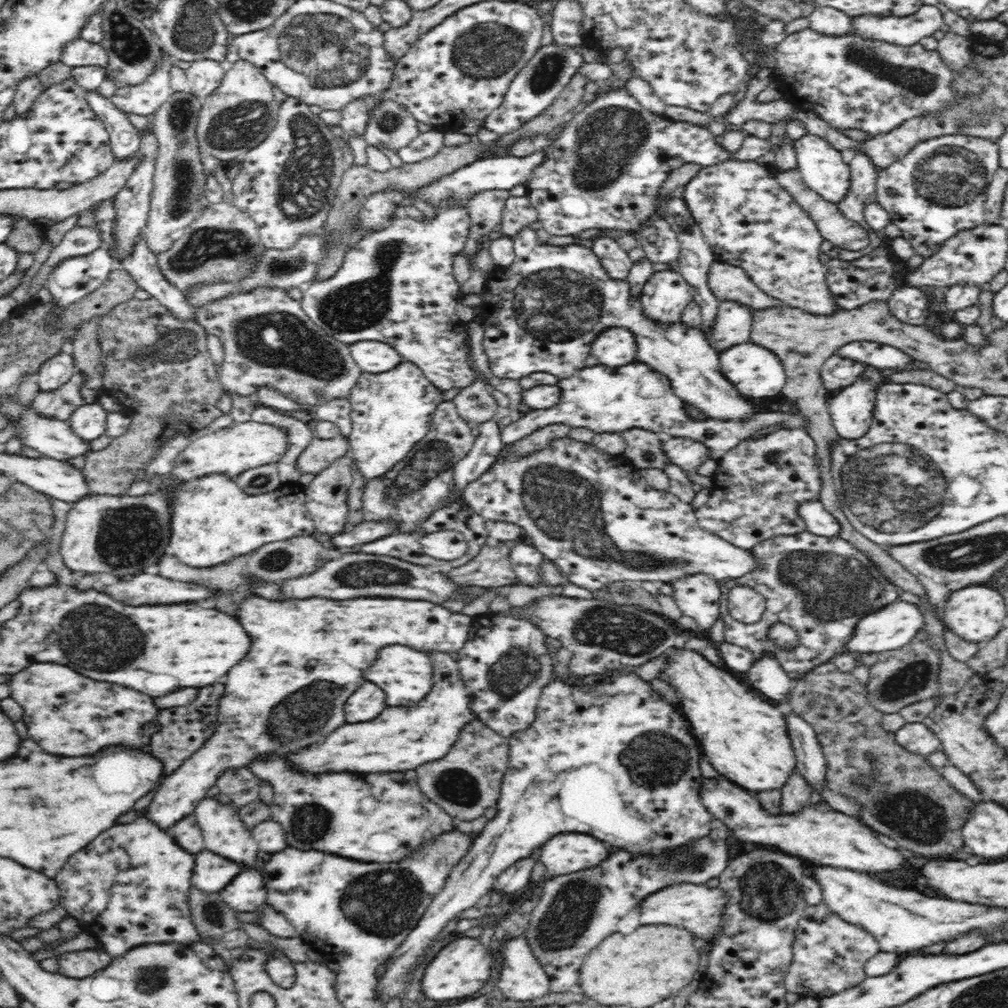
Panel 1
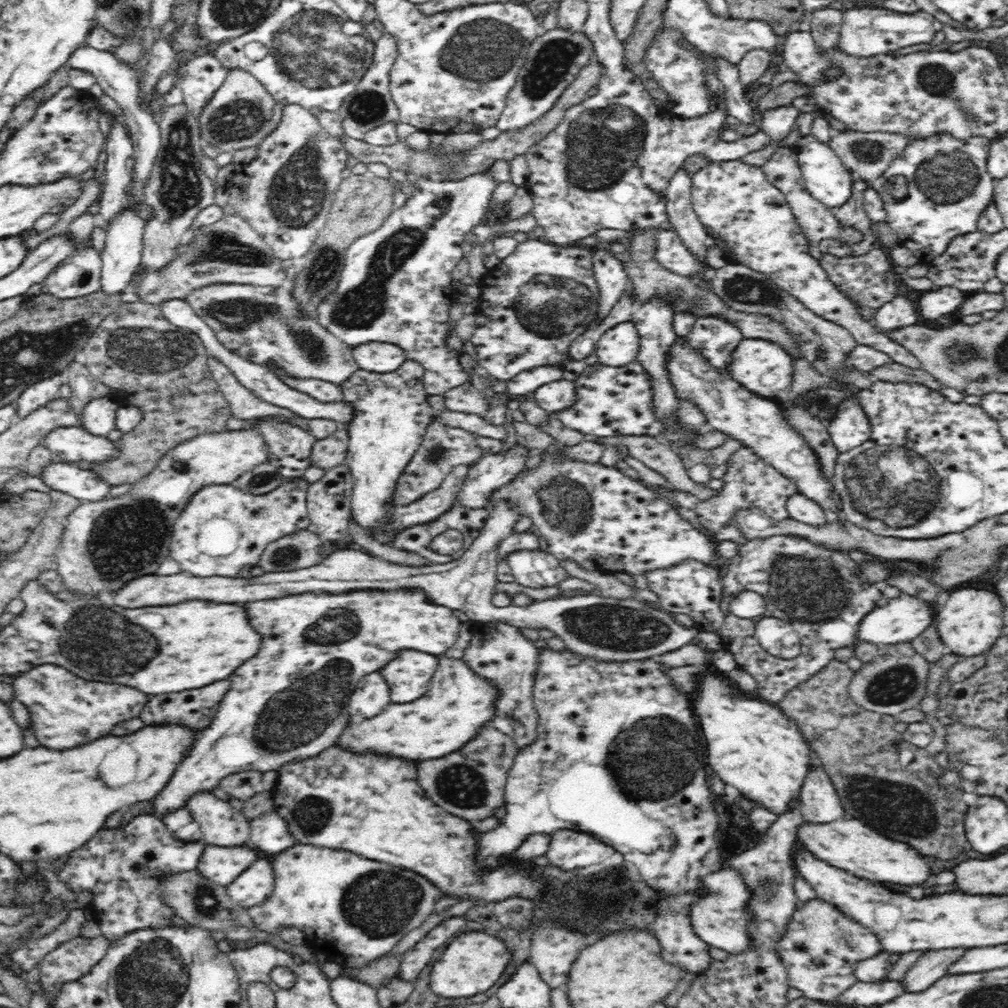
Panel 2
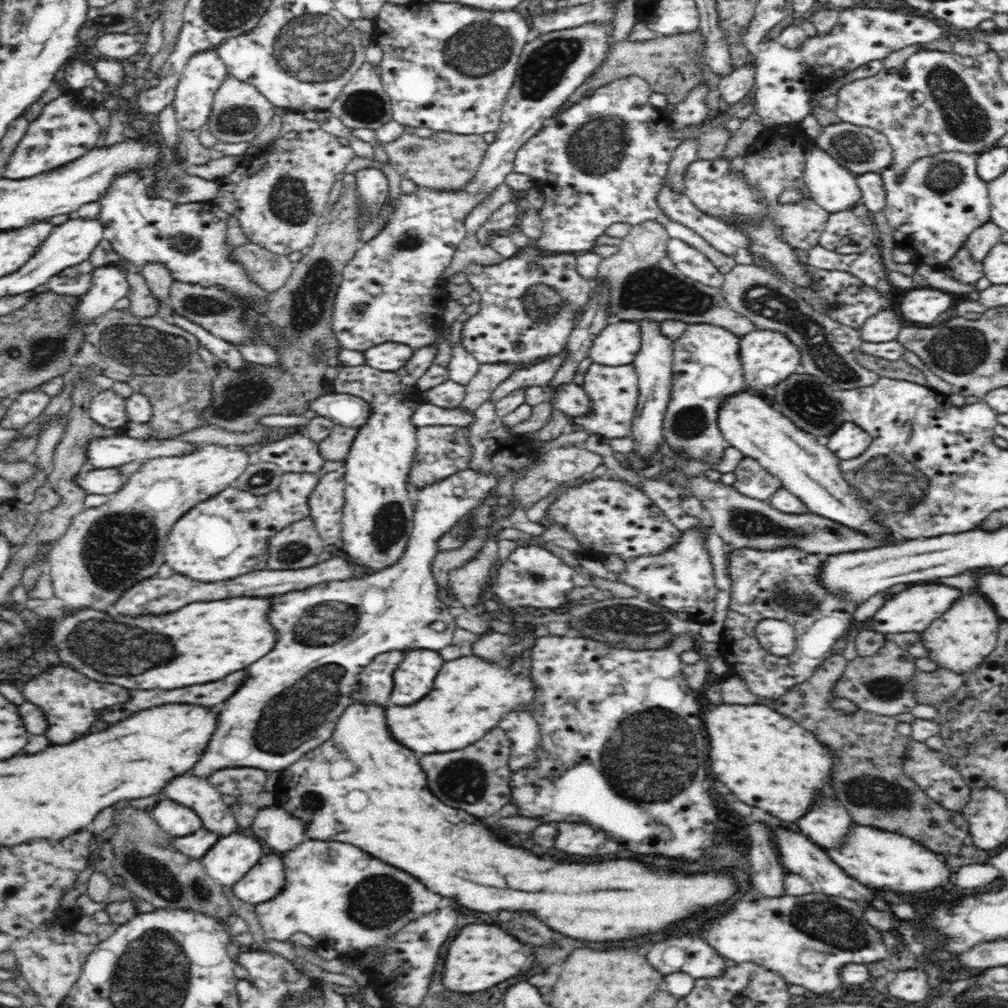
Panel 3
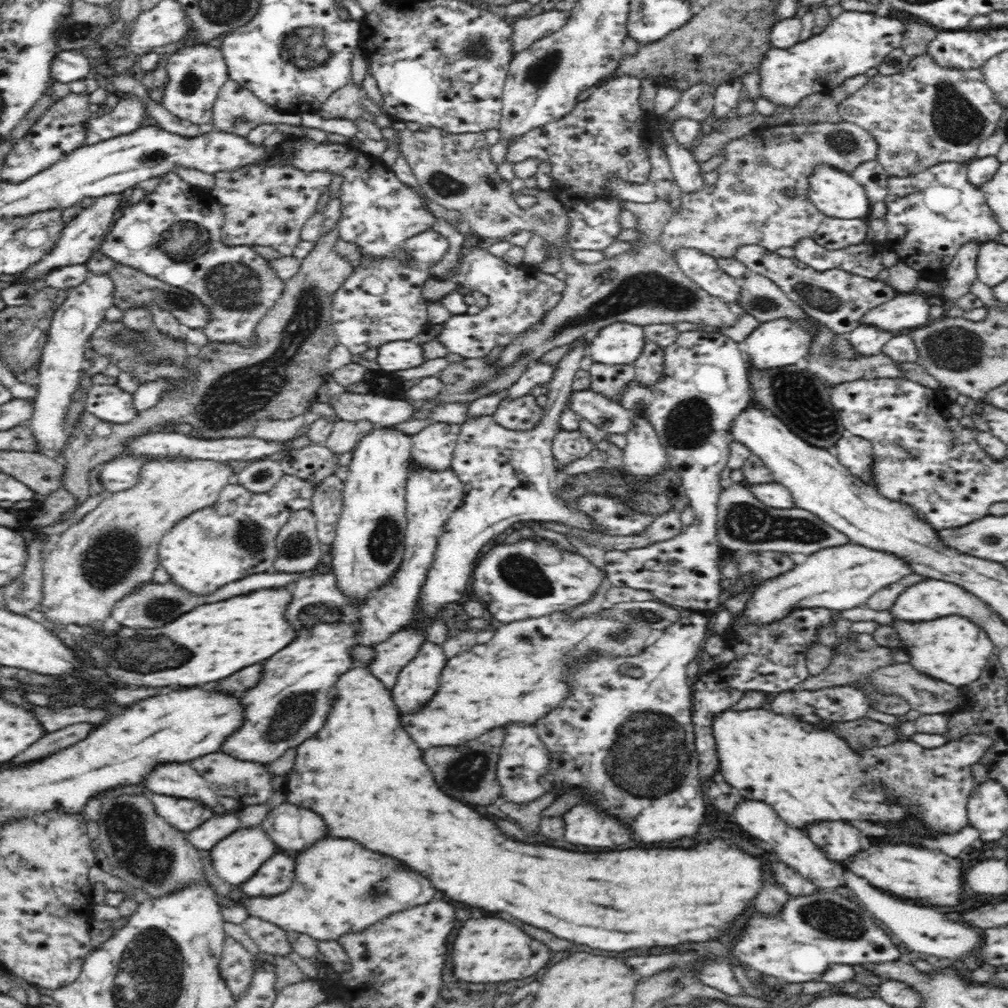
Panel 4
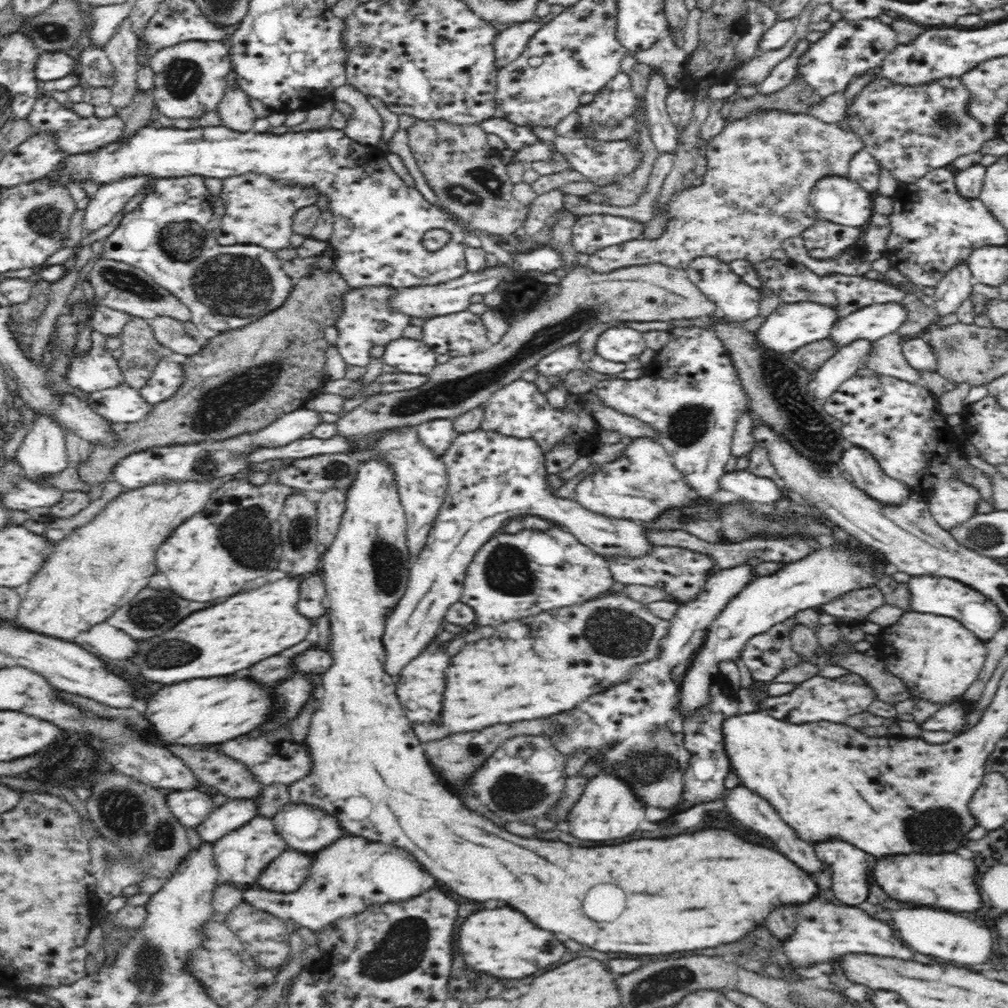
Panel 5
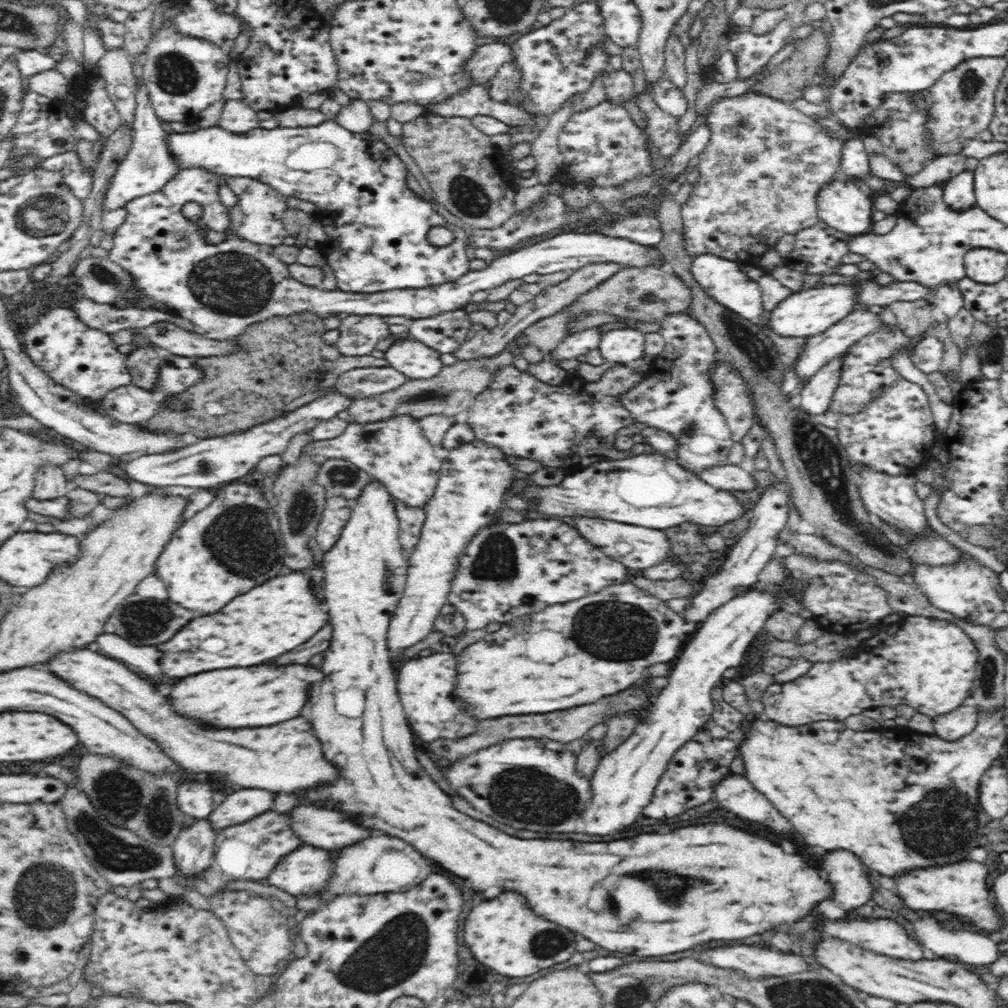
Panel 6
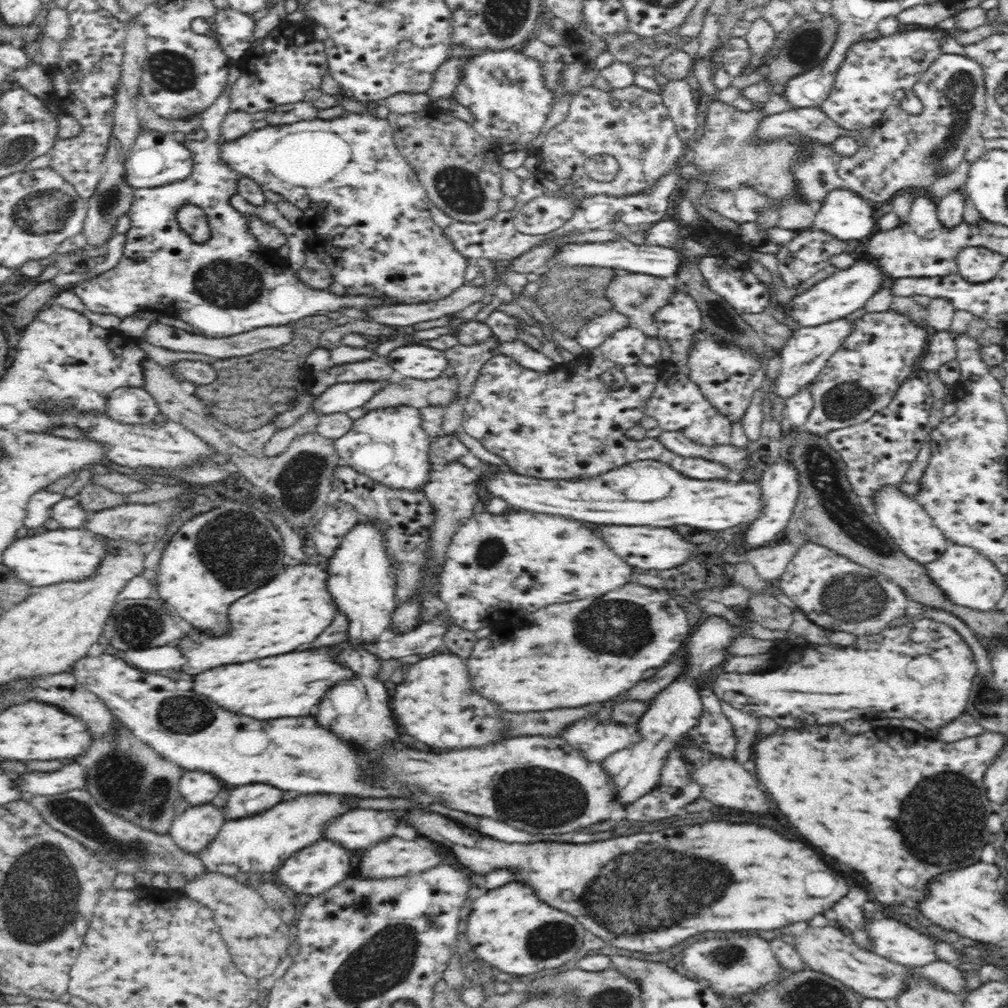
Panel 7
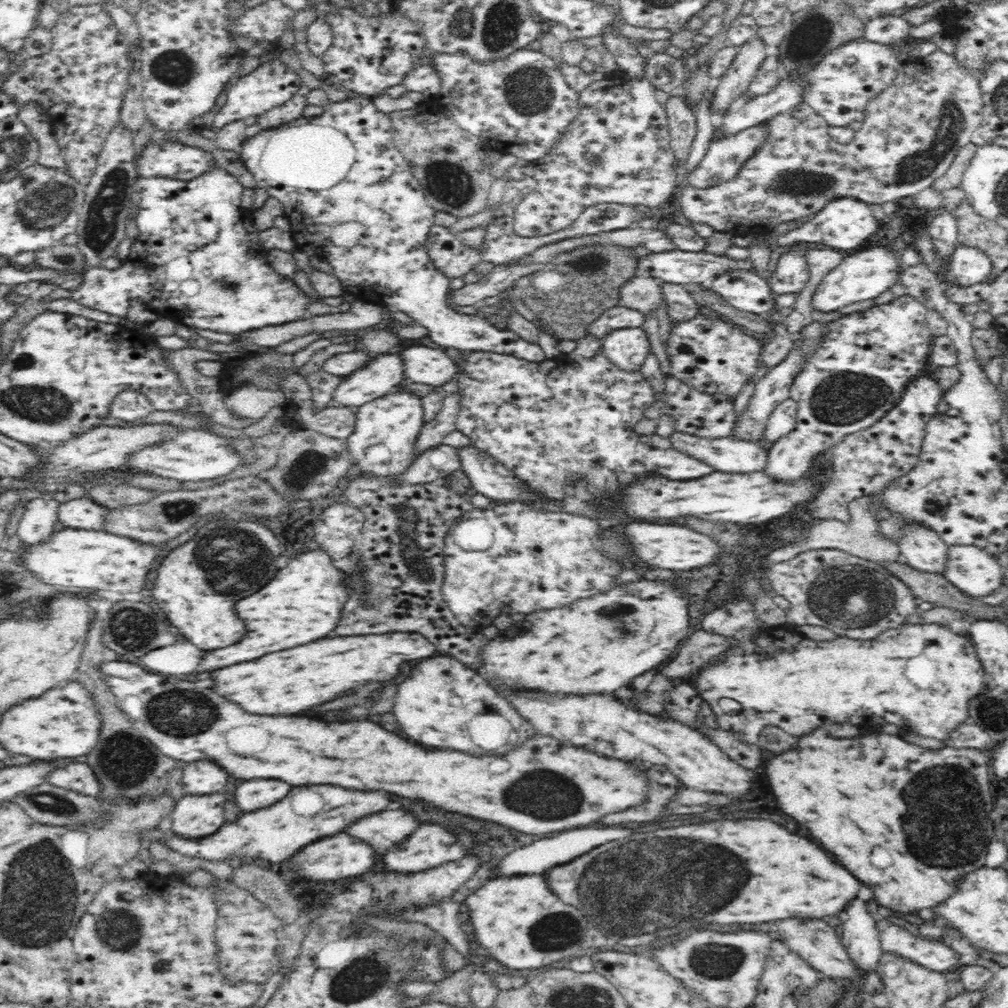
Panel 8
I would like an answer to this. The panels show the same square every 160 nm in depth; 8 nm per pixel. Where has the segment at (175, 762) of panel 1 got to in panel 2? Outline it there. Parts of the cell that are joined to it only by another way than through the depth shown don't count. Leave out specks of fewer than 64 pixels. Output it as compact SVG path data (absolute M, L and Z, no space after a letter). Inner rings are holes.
M218 680L218 682L204 686L204 688L198 688L198 690L184 690L182 694L156 694L146 702L140 718L146 724L174 722L174 724L186 724L186 727L194 731L201 731L211 723L216 715L220 700L224 698L224 694L228 690L230 690L230 680Z

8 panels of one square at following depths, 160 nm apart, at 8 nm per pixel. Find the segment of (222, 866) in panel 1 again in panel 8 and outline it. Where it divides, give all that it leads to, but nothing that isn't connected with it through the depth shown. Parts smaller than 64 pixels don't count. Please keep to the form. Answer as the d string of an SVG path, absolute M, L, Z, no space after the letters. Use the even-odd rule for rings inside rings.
M298 786L270 808L244 814L234 824L224 823L214 834L199 839L186 839L174 832L163 833L163 844L184 856L204 860L228 860L230 856L251 856L263 864L282 863L300 848L318 838L344 832L352 822L368 814L386 810L390 800L382 792L358 792L342 786Z

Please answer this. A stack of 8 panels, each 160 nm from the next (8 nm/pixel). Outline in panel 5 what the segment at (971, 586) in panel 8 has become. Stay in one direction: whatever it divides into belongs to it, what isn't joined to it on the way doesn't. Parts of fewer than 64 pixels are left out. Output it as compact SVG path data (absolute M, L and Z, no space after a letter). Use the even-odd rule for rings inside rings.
M939 576L907 577L906 584L910 592L910 610L919 613L930 613L941 617L956 618L962 622L968 630L971 630L978 638L985 642L999 633L1003 628L1000 609L990 600L982 598L978 590L972 590L970 586L964 586L958 580Z

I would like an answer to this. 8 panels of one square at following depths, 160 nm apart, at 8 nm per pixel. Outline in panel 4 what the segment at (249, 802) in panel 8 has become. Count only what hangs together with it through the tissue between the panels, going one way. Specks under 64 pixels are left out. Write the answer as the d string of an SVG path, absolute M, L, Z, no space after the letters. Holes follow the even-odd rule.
M224 810L214 813L204 824L198 828L186 833L186 840L190 841L196 849L212 850L222 838L226 838L228 834L232 834L240 828L238 820L238 811Z

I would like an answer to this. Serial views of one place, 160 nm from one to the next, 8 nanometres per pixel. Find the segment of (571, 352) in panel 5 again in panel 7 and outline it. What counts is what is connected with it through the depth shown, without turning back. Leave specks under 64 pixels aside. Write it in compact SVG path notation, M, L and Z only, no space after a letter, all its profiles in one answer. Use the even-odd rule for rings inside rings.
M614 310L589 320L576 334L578 344L589 351L599 347L616 330L632 326L632 320Z

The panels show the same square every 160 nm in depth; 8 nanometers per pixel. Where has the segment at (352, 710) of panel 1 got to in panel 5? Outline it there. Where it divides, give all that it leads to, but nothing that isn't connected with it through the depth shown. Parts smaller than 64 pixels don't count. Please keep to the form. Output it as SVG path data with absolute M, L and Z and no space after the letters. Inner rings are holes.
M481 428L464 432L454 438L446 454L441 457L448 474L448 488L440 514L429 530L425 547L414 560L410 561L409 584L405 593L385 620L382 636L386 653L384 666L390 676L398 676L402 672L402 666L412 662L434 640L445 618L446 610L460 601L463 583L466 580L466 569L478 549L496 532L502 532L502 528L512 519L536 516L546 518L550 522L554 520L560 526L564 526L563 529L567 533L574 534L575 540L579 543L605 557L636 558L646 556L652 550L653 544L646 537L647 528L643 524L595 514L593 511L585 510L584 506L580 506L575 500L557 497L547 481L545 454L533 438L514 438Z

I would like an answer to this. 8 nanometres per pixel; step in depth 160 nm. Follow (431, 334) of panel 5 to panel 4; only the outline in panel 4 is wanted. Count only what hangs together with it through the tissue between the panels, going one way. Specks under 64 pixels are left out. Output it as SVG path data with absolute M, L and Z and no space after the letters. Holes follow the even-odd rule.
M478 247L466 251L454 280L472 290L480 290L490 298L488 308L484 308L480 314L452 315L443 323L441 331L433 333L432 337L443 344L448 353L463 358L486 357L494 347L508 346L558 304L565 287L565 281L554 275L542 273L523 263L510 265Z

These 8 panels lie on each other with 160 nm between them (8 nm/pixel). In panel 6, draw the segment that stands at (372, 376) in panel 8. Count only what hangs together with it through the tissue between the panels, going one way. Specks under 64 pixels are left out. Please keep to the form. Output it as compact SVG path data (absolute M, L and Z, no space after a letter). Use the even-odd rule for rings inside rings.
M332 391L312 400L286 414L277 415L272 419L249 429L224 436L200 439L199 442L165 454L140 456L136 460L127 460L123 466L130 480L148 486L190 486L190 488L212 488L224 482L232 482L255 470L258 462L266 456L282 454L288 448L290 438L294 434L312 430L320 421L336 417L338 412L347 410L354 400L338 391Z

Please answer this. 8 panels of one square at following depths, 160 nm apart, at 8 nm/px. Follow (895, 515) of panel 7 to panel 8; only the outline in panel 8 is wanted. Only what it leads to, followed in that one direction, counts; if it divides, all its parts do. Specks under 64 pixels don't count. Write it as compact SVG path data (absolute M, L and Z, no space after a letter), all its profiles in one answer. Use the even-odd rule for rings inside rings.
M905 521L897 542L902 560L916 570L932 574L946 570L949 545L929 526Z

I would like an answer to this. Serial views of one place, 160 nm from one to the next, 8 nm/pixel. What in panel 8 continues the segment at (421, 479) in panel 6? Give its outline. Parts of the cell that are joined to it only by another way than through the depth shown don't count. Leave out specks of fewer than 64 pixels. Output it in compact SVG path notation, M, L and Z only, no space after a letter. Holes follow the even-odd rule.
M388 392L359 406L354 432L344 440L348 457L368 476L390 478L400 476L416 462L414 443L424 422L421 398L412 392Z

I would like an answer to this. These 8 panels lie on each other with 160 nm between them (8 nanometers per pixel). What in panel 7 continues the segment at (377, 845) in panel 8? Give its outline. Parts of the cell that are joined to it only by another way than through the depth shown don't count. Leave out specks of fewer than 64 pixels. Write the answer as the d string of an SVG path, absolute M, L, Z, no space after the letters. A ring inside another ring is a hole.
M352 810L326 826L324 836L344 848L370 848L394 836L398 818L386 810Z

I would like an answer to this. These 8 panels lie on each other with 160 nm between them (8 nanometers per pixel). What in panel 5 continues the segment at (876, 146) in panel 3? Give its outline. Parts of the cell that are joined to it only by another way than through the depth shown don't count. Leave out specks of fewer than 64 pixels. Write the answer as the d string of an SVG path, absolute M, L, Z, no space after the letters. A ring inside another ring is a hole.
M750 112L742 120L728 120L725 115L722 130L702 146L707 169L702 184L677 192L669 202L664 234L652 240L630 240L608 246L590 255L585 266L594 272L612 272L622 267L642 266L660 262L670 268L687 269L690 262L699 257L718 258L722 262L748 260L759 263L770 259L774 250L784 247L787 238L799 236L820 216L810 202L812 187L824 177L846 177L849 162L865 143L861 135L837 124L828 124L809 114L788 112Z

